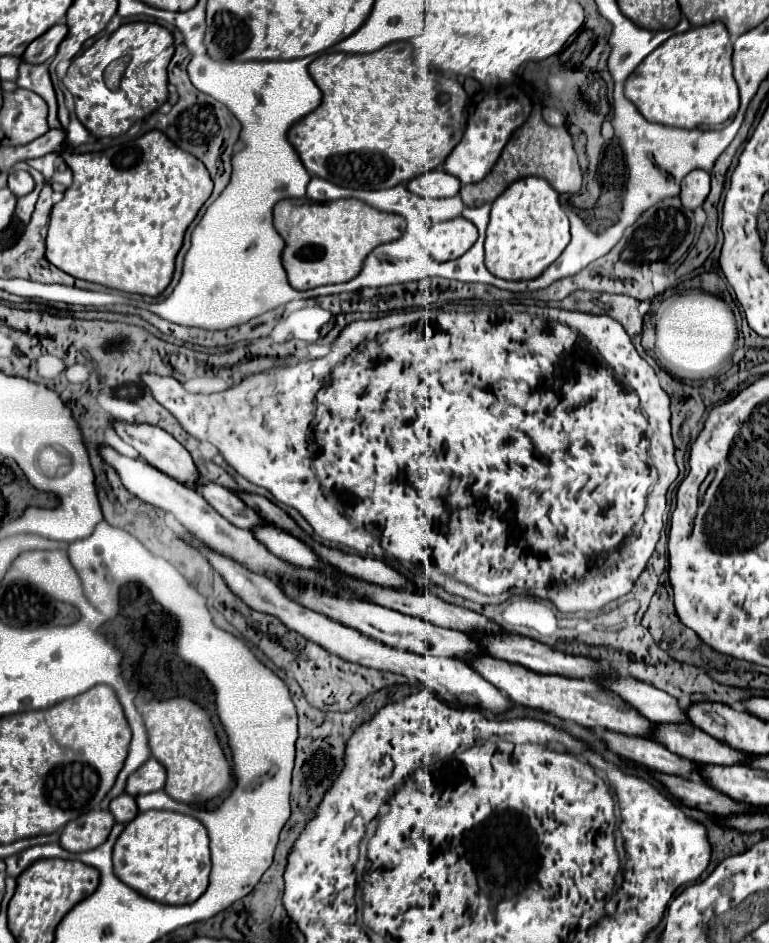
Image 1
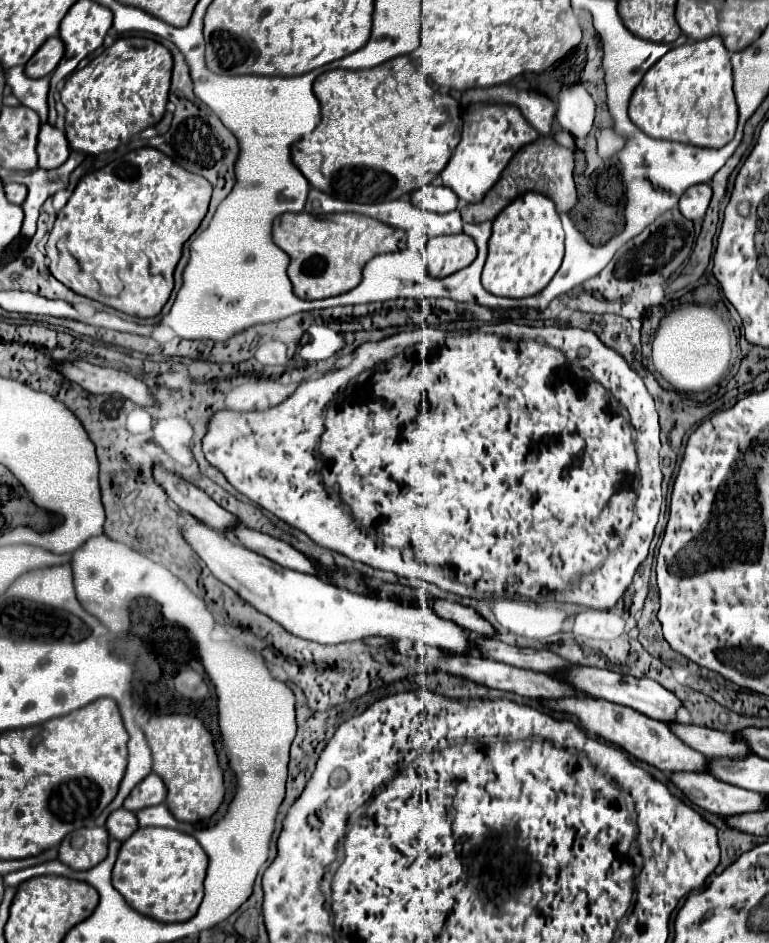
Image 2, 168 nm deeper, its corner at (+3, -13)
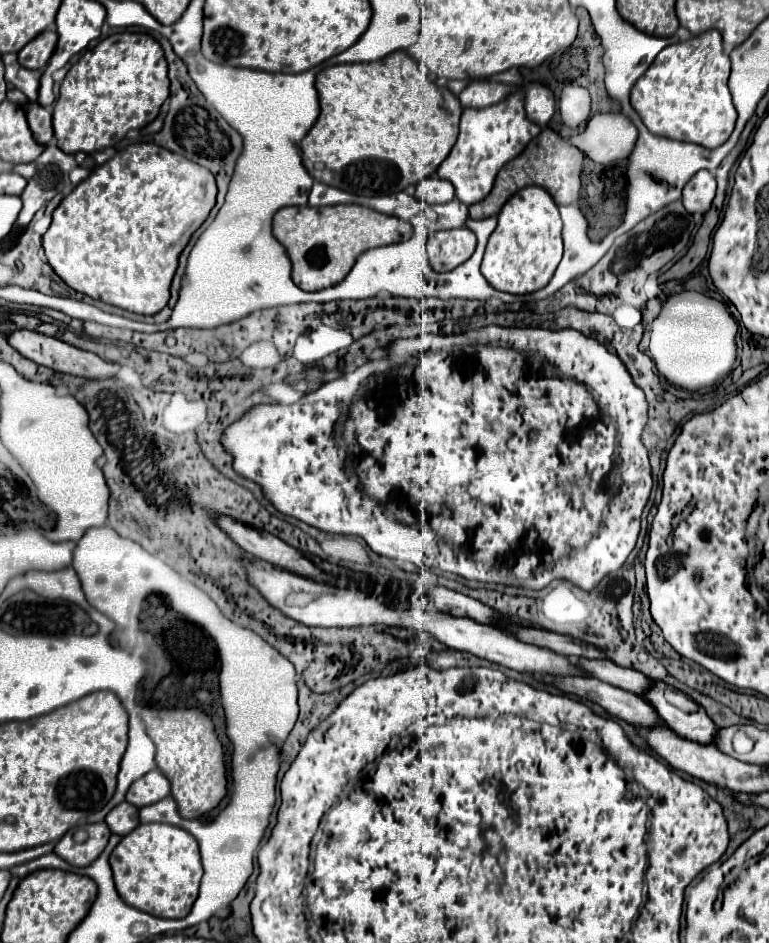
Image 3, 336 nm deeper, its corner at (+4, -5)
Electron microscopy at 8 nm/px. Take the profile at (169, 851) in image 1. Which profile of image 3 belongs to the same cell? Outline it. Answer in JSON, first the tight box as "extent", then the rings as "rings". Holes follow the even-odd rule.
{"extent":[110,823,202,919],"rings":[[[150,823],[138,825],[132,833],[122,837],[110,855],[114,883],[118,895],[144,913],[162,919],[182,919],[190,913],[198,897],[202,879],[202,861],[196,839],[174,825]]]}

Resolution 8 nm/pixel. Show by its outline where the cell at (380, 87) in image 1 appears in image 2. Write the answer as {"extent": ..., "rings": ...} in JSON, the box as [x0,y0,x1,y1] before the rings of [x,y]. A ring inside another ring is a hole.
{"extent":[291,55,461,203],"rings":[[[409,55],[389,59],[373,69],[325,71],[315,79],[313,93],[321,103],[321,121],[315,131],[291,147],[291,159],[311,187],[343,201],[381,203],[429,185],[445,169],[461,141],[459,101],[437,93],[417,71]]]}

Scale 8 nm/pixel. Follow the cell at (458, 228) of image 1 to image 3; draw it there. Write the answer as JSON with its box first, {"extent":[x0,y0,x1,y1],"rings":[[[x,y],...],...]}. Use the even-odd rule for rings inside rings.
{"extent":[428,227,476,273],"rings":[[[462,227],[452,231],[430,233],[428,237],[428,257],[434,271],[444,273],[462,265],[476,249],[476,235]]]}

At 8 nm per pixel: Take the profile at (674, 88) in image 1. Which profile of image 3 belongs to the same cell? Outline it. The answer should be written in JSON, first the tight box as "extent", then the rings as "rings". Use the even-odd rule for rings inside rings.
{"extent":[632,29,736,149],"rings":[[[710,29],[688,41],[668,45],[658,53],[658,61],[632,89],[632,107],[654,135],[696,143],[706,149],[720,147],[736,123],[736,109],[728,91],[730,71],[730,53],[724,53],[720,33]]]}

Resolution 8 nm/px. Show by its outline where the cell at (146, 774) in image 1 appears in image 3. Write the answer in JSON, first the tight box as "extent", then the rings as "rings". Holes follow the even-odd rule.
{"extent":[126,769,170,807],"rings":[[[154,769],[146,773],[142,779],[132,783],[132,787],[126,793],[126,801],[136,807],[146,807],[146,805],[158,803],[168,795],[170,795],[168,779],[158,769]]]}

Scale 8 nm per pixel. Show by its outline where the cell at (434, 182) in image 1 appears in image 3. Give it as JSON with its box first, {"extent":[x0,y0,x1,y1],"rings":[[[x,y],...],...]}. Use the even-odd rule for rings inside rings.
{"extent":[416,177,454,203],"rings":[[[426,177],[416,187],[416,197],[426,203],[448,203],[454,199],[454,187],[450,181],[438,177]]]}

